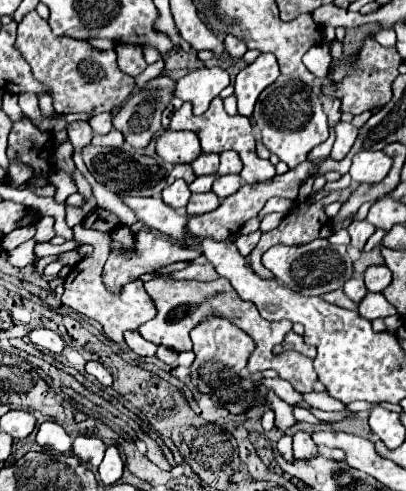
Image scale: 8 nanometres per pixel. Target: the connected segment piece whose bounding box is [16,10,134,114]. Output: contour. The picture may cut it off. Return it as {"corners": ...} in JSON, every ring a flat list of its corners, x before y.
{"corners":[[36,10,28,12,18,24,16,48,32,66,34,76,50,86,50,96,58,114,110,112,114,106,124,104,132,94,134,78,118,68,114,50,96,50,84,40,54,36,48,22,42,20]]}

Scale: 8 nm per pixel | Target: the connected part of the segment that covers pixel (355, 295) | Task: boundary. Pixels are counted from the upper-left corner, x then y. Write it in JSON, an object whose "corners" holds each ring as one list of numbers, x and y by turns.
{"corners":[[352,276,352,278,344,284,344,292,346,292,346,296,348,296,350,300,360,302,360,300,368,294,368,288,366,288,366,284,364,284,364,280,362,280,362,278]]}

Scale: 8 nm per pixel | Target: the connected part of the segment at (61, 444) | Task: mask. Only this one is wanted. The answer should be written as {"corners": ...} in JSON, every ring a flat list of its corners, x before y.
{"corners":[[44,422,44,424,40,424,36,442,44,450,54,450,54,452,68,452,70,446,72,446,72,438,56,422]]}

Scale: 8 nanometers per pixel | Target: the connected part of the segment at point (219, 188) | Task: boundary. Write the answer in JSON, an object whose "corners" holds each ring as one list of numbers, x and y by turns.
{"corners":[[226,174,226,176,216,178,216,182,212,186,212,192,216,192,220,198,226,198,226,196,234,194,240,186,242,186,240,174]]}

